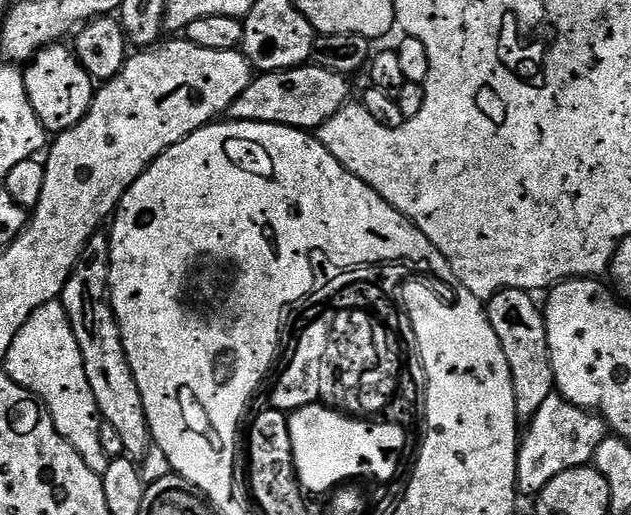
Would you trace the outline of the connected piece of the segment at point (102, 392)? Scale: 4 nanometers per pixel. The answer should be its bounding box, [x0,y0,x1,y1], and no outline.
[61,232,153,460]

